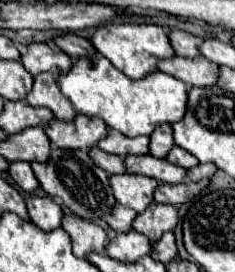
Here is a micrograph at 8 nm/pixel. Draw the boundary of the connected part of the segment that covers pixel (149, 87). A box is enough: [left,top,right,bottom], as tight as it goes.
[57,56,187,136]

